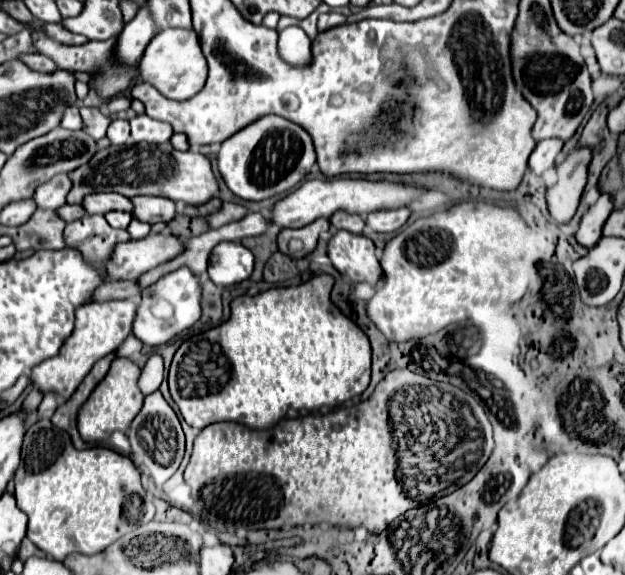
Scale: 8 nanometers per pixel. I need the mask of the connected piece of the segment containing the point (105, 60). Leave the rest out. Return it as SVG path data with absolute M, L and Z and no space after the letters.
M33 34L33 42L35 48L39 50L39 54L49 56L53 62L57 62L57 66L61 70L67 72L85 72L91 80L89 80L89 88L97 92L97 96L103 100L103 106L115 98L121 92L127 92L127 88L131 86L131 82L135 78L139 78L139 66L127 66L121 64L115 56L115 44L117 44L117 36L109 38L105 42L87 42L83 46L61 46L59 42L53 42L51 38L45 38L45 34Z

